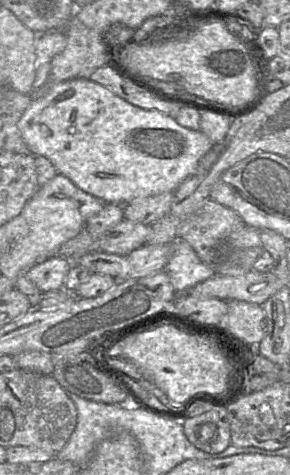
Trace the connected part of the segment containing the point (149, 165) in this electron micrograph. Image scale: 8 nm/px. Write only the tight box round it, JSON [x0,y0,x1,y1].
[18,78,213,205]

